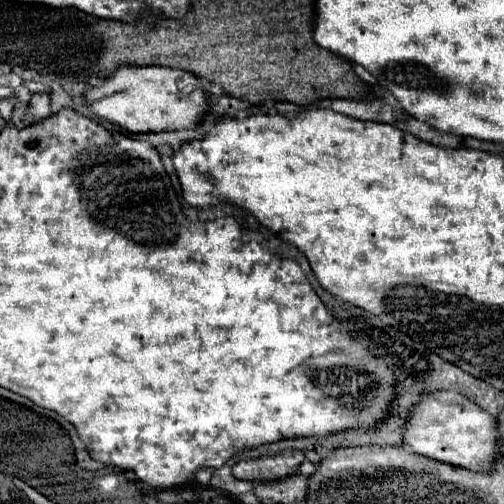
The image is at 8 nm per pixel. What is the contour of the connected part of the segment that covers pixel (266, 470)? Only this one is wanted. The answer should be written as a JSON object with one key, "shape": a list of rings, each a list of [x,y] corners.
{"shape":[[[282,451],[278,455],[260,457],[260,459],[248,459],[238,461],[232,467],[232,473],[236,479],[244,481],[270,481],[270,479],[282,479],[290,475],[304,459],[302,451]]]}

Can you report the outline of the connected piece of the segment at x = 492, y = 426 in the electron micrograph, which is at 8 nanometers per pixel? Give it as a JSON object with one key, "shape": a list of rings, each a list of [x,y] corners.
{"shape":[[[434,391],[412,405],[402,437],[404,447],[412,453],[472,471],[488,471],[500,453],[496,447],[496,419],[456,391]]]}

